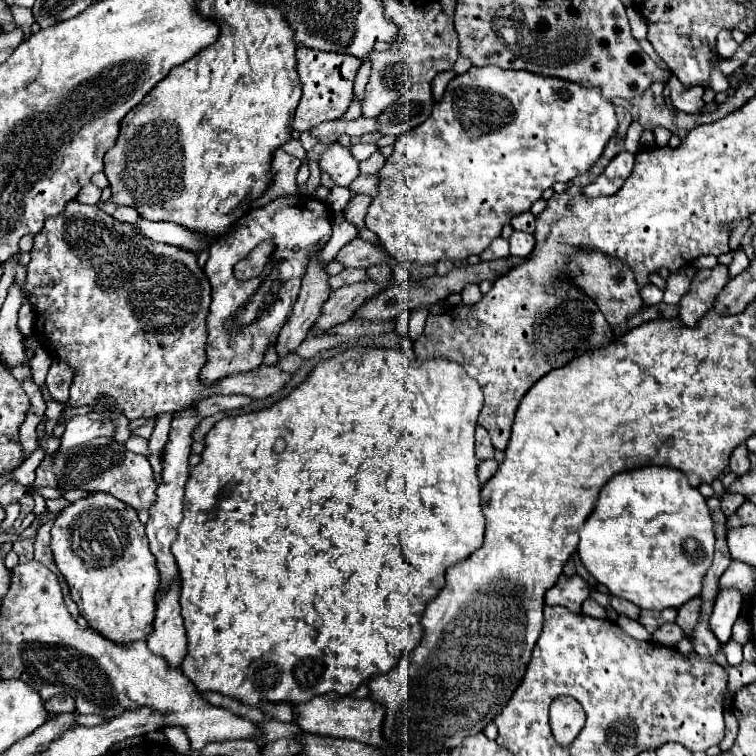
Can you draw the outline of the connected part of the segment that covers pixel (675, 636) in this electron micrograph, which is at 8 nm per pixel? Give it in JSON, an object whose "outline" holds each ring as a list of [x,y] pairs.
{"outline":[[[665,623],[653,633],[653,641],[659,645],[667,645],[667,647],[675,647],[683,637],[685,635],[681,627],[677,627],[677,623]]]}

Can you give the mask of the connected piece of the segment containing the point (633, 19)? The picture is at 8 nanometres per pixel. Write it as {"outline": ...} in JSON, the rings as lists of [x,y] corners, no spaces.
{"outline":[[[633,7],[627,9],[627,17],[629,17],[629,23],[631,23],[633,37],[637,37],[637,41],[645,39],[645,37],[647,37],[647,25],[645,25],[645,19],[643,19]]]}

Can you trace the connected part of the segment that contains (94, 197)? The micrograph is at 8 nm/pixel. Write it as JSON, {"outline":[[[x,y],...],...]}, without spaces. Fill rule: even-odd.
{"outline":[[[89,183],[89,185],[85,185],[85,187],[79,191],[77,201],[79,201],[79,203],[87,203],[87,205],[95,205],[95,203],[99,201],[99,197],[101,197],[101,189],[95,187],[93,183]]]}

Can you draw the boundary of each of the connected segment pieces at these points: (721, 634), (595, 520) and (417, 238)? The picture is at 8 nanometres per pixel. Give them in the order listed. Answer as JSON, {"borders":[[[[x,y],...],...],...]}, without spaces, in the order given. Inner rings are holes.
{"borders":[[[[723,589],[715,599],[715,605],[709,617],[709,627],[721,645],[725,645],[731,639],[731,629],[739,617],[741,599],[743,599],[741,593],[735,589]]],[[[643,467],[613,475],[599,493],[593,513],[579,529],[579,557],[597,583],[605,585],[611,595],[635,603],[639,609],[663,611],[681,607],[701,593],[703,577],[713,561],[715,531],[705,497],[689,487],[685,473],[669,467]]],[[[493,65],[471,67],[467,73],[451,79],[451,83],[445,89],[443,101],[433,105],[433,115],[425,123],[421,123],[413,131],[407,131],[405,135],[397,137],[393,155],[387,159],[387,163],[379,171],[379,195],[371,201],[371,207],[365,215],[365,225],[373,233],[377,233],[385,251],[389,251],[399,261],[411,261],[411,263],[421,263],[421,265],[437,263],[443,257],[455,259],[455,261],[465,261],[469,255],[479,255],[481,251],[485,251],[485,247],[489,247],[489,243],[501,235],[503,225],[507,225],[511,217],[529,211],[529,207],[537,199],[541,199],[543,191],[549,189],[553,183],[557,183],[557,181],[569,183],[571,179],[587,173],[599,161],[605,145],[615,135],[617,127],[619,127],[619,121],[617,121],[615,105],[603,97],[599,87],[583,87],[573,81],[565,81],[559,77],[545,77],[545,75],[537,75],[531,71],[503,71]],[[407,207],[415,207],[415,213],[409,217],[407,217]]]]}

